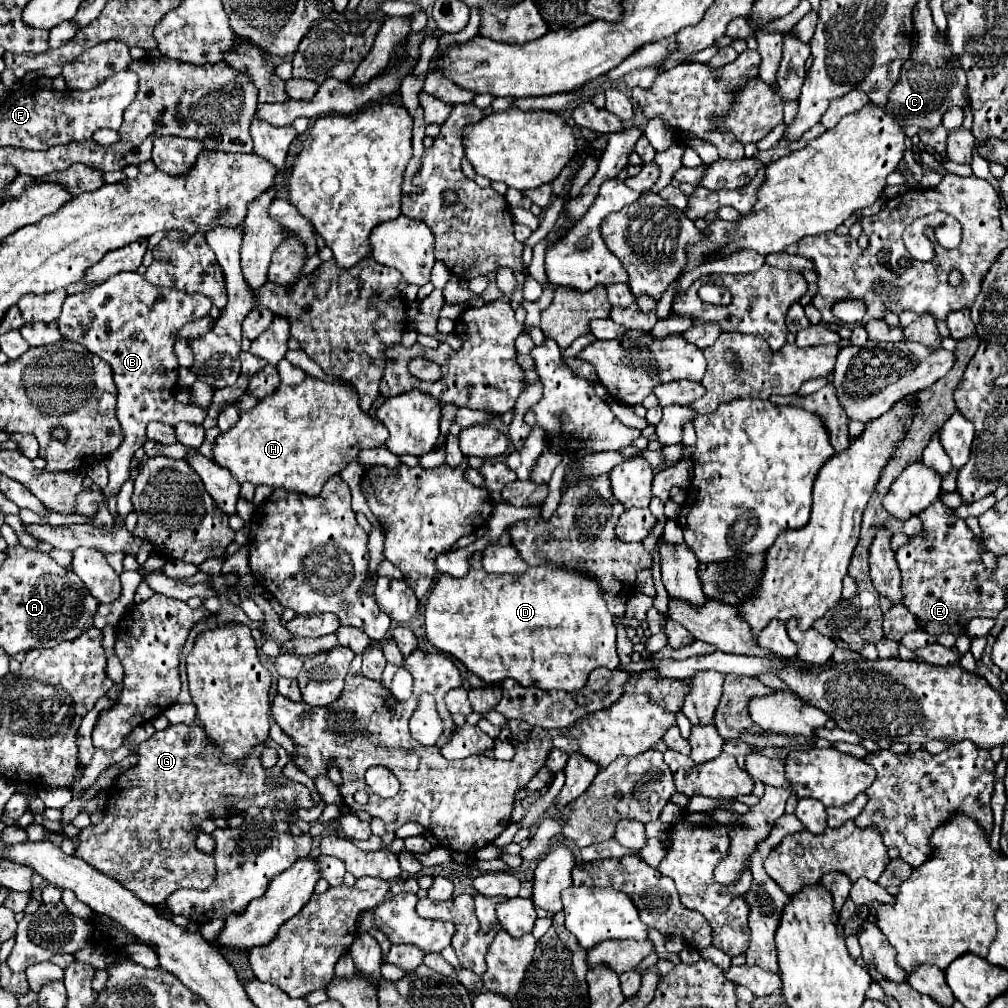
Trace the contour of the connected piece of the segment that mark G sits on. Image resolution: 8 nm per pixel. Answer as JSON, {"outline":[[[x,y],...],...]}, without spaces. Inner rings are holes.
{"outline":[[[170,724],[166,730],[156,732],[150,740],[140,744],[138,754],[140,762],[136,768],[126,770],[120,774],[112,790],[108,794],[104,820],[100,824],[90,824],[84,828],[78,838],[80,844],[76,846],[76,856],[90,862],[100,872],[116,878],[122,882],[128,890],[132,890],[140,900],[146,904],[164,904],[164,900],[180,888],[198,888],[206,890],[214,882],[214,858],[210,854],[204,854],[196,848],[196,836],[198,826],[204,820],[216,820],[216,818],[232,818],[236,814],[242,814],[250,806],[278,806],[282,802],[284,806],[298,806],[298,808],[312,808],[312,798],[306,786],[298,782],[286,782],[280,788],[268,788],[270,774],[282,774],[282,766],[290,760],[286,750],[278,746],[276,742],[268,742],[270,748],[276,748],[278,752],[278,764],[268,770],[262,766],[260,756],[262,752],[258,746],[252,750],[250,758],[242,762],[242,766],[226,766],[218,758],[218,750],[206,740],[206,734],[200,726],[186,726],[186,724]]]}

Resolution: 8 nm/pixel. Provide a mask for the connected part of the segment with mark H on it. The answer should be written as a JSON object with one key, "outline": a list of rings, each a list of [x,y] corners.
{"outline":[[[306,376],[298,386],[280,384],[274,396],[240,414],[234,428],[220,434],[212,446],[216,464],[228,468],[238,484],[266,484],[306,496],[318,496],[330,476],[340,474],[362,450],[384,446],[388,430],[358,406],[350,384],[324,382]]]}

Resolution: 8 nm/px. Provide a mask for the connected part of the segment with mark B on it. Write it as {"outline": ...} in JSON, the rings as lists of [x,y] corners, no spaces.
{"outline":[[[146,240],[132,242],[122,250],[112,250],[110,254],[106,254],[106,258],[102,258],[102,262],[86,270],[84,282],[96,288],[68,296],[58,320],[58,330],[62,338],[82,344],[94,356],[100,356],[112,366],[112,376],[118,388],[116,416],[122,426],[124,440],[122,446],[106,458],[110,482],[102,490],[104,504],[92,520],[94,526],[102,526],[104,530],[110,530],[110,526],[114,526],[114,518],[106,502],[112,494],[120,492],[122,484],[128,480],[134,452],[146,442],[148,422],[158,420],[174,426],[178,422],[202,424],[206,418],[206,410],[202,410],[200,406],[186,406],[174,400],[174,342],[178,330],[184,324],[206,316],[213,303],[202,294],[186,294],[182,290],[154,286],[146,282],[138,272],[124,272],[138,270],[138,266],[142,264],[144,248]]]}

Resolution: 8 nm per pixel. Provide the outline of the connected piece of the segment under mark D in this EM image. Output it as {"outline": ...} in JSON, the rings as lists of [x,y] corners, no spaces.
{"outline":[[[538,566],[522,576],[486,574],[484,570],[472,570],[464,578],[444,574],[434,584],[424,608],[424,628],[430,644],[458,658],[486,684],[514,678],[526,688],[538,686],[542,690],[574,692],[586,684],[592,670],[614,670],[620,666],[614,616],[606,608],[602,590],[598,582],[574,570],[550,570],[548,566]]]}

